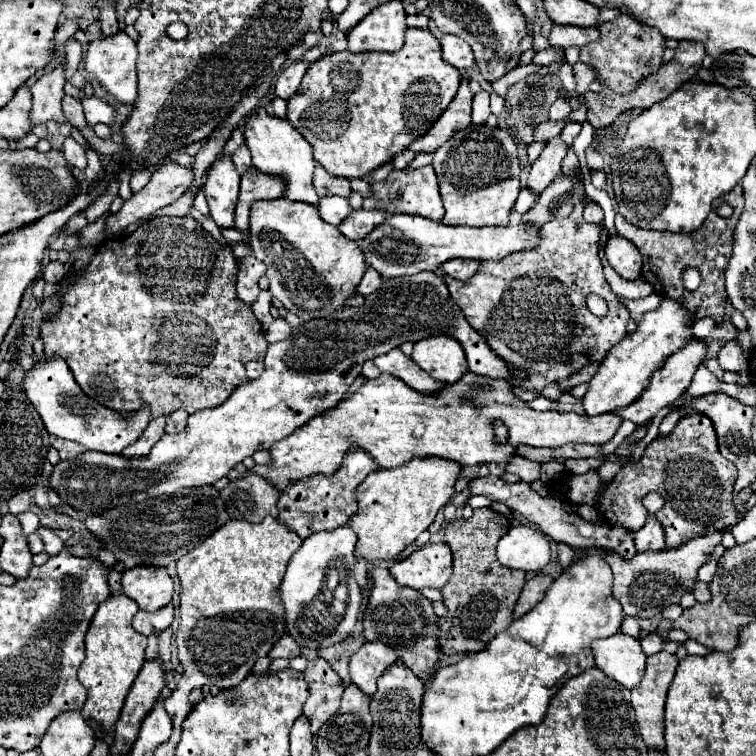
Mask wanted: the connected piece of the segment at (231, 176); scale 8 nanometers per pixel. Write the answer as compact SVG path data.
M220 156L208 170L204 194L210 206L210 216L218 228L234 228L234 208L238 200L240 176L232 166L230 156Z

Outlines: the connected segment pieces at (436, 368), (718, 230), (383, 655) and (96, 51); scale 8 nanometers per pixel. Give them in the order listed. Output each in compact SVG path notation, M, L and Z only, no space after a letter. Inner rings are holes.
M432 336L414 344L410 358L432 378L454 384L466 372L466 356L462 346L450 336Z
M736 184L728 194L720 196L716 204L728 202L734 206L734 214L730 218L720 218L716 210L708 214L704 224L688 234L674 234L674 232L656 232L656 230L640 230L638 226L632 226L624 216L616 214L616 230L620 236L632 240L642 258L644 258L644 278L654 284L656 294L668 296L668 298L684 298L684 304L690 310L698 310L698 318L712 316L720 324L724 318L724 308L726 308L726 288L724 288L724 270L732 254L732 234L738 222L738 216L744 208L744 196L742 196L742 186ZM686 268L696 268L702 276L702 284L694 292L686 292L684 288L674 288L672 284L684 284L682 282L682 272Z
M366 642L356 654L350 658L350 678L352 682L368 696L376 692L376 680L378 676L392 664L396 664L398 658L388 650L382 642Z
M120 30L118 34L110 36L110 38L100 38L100 40L90 42L88 52L84 56L84 66L120 102L136 102L136 98L138 98L136 56L138 56L138 50L136 50L134 40L124 30Z

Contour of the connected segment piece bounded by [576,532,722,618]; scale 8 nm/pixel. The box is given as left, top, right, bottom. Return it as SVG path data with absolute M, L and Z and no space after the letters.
M714 532L708 536L694 538L680 548L674 550L658 550L658 552L640 552L632 560L622 560L618 554L608 554L602 550L576 550L578 556L584 554L600 554L612 568L614 572L614 586L612 594L616 600L622 604L624 614L628 616L638 616L638 618L652 618L660 614L664 608L672 604L680 604L680 598L684 592L694 592L696 580L698 580L698 570L708 562L712 556L714 548L722 542L722 532Z

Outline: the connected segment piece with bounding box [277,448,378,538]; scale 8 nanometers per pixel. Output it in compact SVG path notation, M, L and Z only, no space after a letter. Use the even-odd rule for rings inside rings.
M352 448L348 452L348 456L344 458L342 468L332 478L324 478L324 474L316 474L312 478L304 478L304 480L296 482L294 486L290 486L288 490L284 490L280 494L277 504L278 510L280 510L278 520L284 526L288 526L290 530L294 530L300 538L308 538L314 532L344 526L348 522L348 518L352 518L352 514L356 514L356 510L358 510L356 496L354 496L358 484L374 470L378 470L378 466L364 450Z

